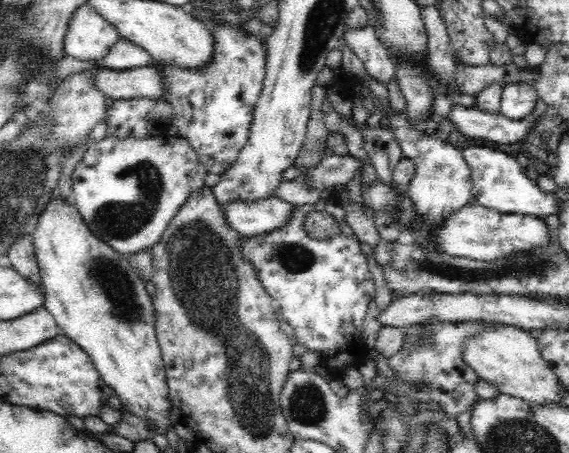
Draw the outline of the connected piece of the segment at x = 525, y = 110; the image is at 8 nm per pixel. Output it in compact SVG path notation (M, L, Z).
M527 82L505 84L501 92L501 114L509 119L522 120L534 110L538 99L537 90Z

